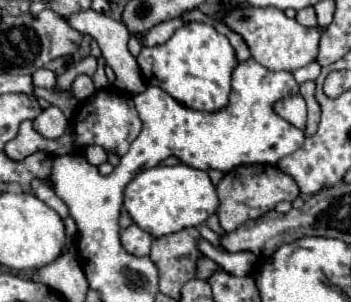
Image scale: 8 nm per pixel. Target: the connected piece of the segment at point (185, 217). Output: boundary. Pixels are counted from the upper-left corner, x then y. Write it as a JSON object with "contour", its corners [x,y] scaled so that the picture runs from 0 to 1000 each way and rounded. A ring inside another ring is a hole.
{"contour":[[[504,540],[493,553],[447,546],[436,560],[402,566],[362,613],[350,685],[368,699],[379,732],[396,752],[407,752],[407,765],[442,785],[464,785],[464,778],[487,778],[533,752],[567,752],[573,738],[584,738],[607,705],[618,705],[624,652],[590,566],[556,560],[521,540]]]}

